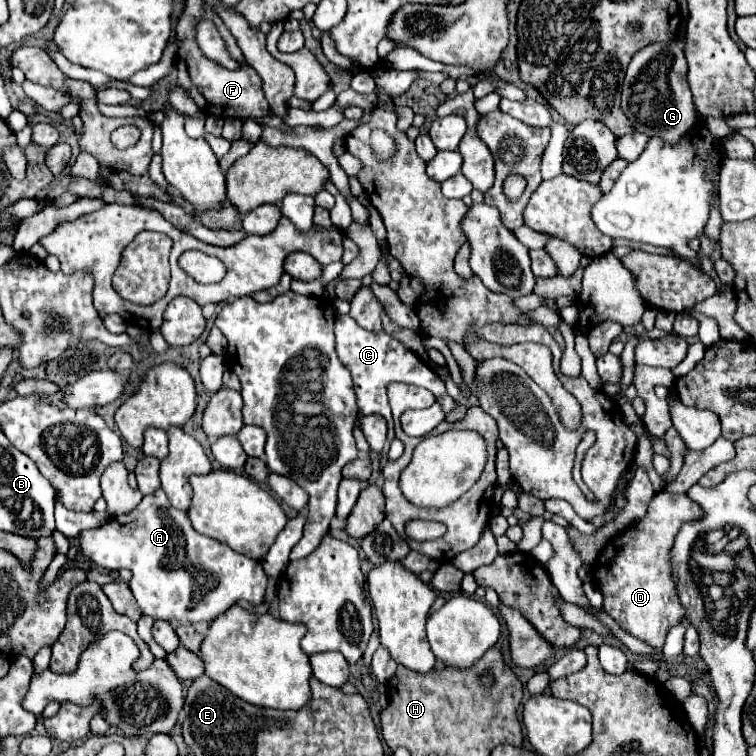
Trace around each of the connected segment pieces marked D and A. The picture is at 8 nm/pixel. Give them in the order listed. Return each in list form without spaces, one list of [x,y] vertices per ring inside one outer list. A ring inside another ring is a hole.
[[[658,492],[651,500],[645,518],[635,522],[627,528],[627,532],[613,536],[607,546],[599,552],[597,560],[591,564],[593,578],[597,578],[597,586],[603,592],[605,604],[603,610],[631,636],[647,642],[649,646],[661,650],[665,644],[665,636],[671,626],[679,624],[683,620],[683,608],[677,600],[675,584],[671,582],[671,564],[669,564],[669,550],[673,546],[673,538],[679,532],[681,524],[687,520],[695,520],[703,516],[703,510],[693,502],[687,494],[669,494]]]
[[[159,488],[149,496],[143,496],[139,506],[123,516],[111,516],[105,524],[83,530],[79,534],[79,548],[83,558],[95,562],[101,568],[127,568],[133,576],[129,588],[141,606],[143,614],[159,620],[187,620],[187,622],[211,622],[223,614],[233,602],[245,600],[259,606],[267,588],[267,574],[259,560],[251,560],[233,552],[227,544],[221,544],[209,536],[193,530],[187,512],[179,512],[167,500],[167,494]]]

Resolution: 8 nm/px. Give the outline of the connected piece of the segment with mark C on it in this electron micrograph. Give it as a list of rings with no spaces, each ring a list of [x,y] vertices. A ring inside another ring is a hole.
[[[339,316],[335,322],[335,338],[337,338],[335,340],[337,356],[353,376],[357,406],[361,414],[381,414],[387,421],[389,432],[387,432],[385,446],[380,452],[381,456],[387,457],[391,440],[393,440],[393,420],[391,420],[391,408],[387,404],[387,384],[391,380],[401,380],[401,382],[417,384],[431,390],[435,398],[441,402],[441,406],[445,408],[445,412],[453,412],[457,408],[457,402],[447,394],[445,384],[439,380],[439,376],[431,368],[427,368],[425,362],[415,358],[415,354],[403,342],[389,336],[385,330],[381,330],[379,334],[367,332],[365,328],[359,328],[359,324],[355,324],[351,316]]]

